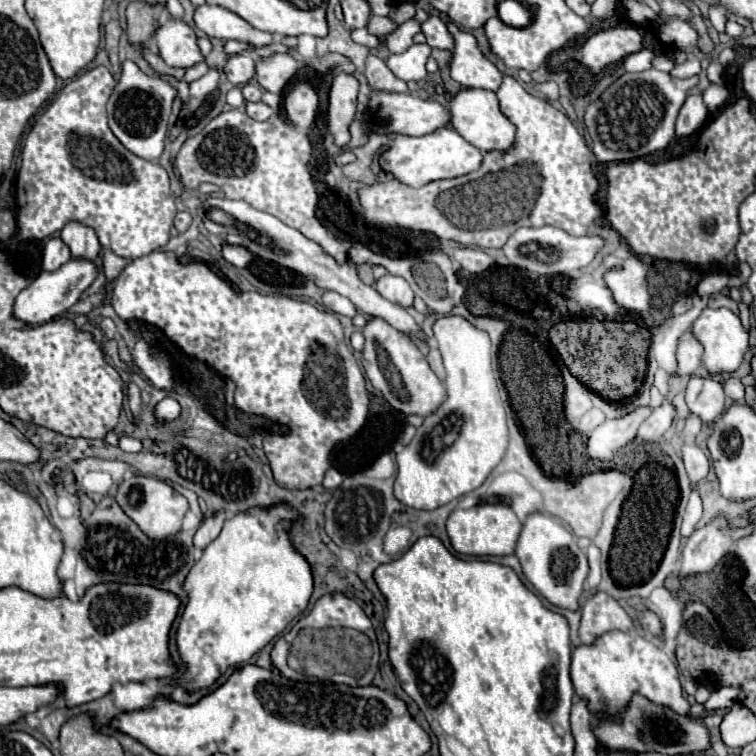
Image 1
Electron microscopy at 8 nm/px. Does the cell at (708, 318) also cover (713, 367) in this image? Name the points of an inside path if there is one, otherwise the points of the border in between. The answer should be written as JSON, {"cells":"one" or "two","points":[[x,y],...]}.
{"cells":"one","points":[[709,343]]}

